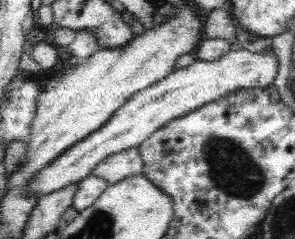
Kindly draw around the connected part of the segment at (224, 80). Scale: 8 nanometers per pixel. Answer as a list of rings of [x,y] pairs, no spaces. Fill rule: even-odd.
[[[232,49],[217,60],[195,60],[192,64],[174,70],[171,74],[151,84],[125,100],[111,116],[101,124],[101,128],[89,132],[83,140],[65,148],[55,160],[49,160],[41,170],[33,172],[29,178],[25,193],[28,198],[41,200],[52,192],[60,191],[69,185],[77,185],[92,174],[93,169],[108,156],[138,147],[158,128],[170,120],[185,116],[204,104],[209,104],[230,92],[247,88],[265,88],[271,85],[277,74],[277,56],[275,53],[252,53],[247,50]]]

